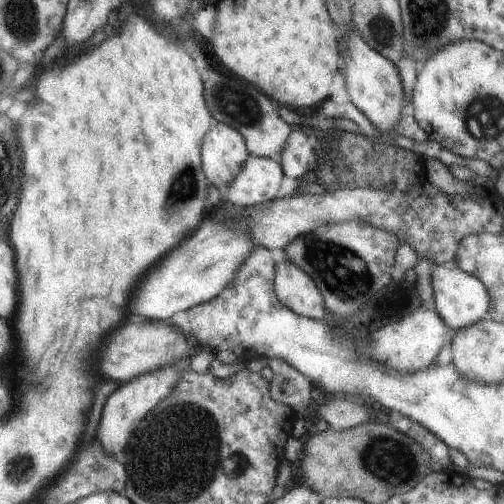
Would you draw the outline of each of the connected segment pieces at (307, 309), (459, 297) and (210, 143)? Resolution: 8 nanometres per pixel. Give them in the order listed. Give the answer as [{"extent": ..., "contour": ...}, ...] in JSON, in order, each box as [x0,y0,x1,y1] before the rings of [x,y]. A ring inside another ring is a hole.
[{"extent":[273,256,325,319],"contour":[[[283,256],[275,264],[273,278],[276,301],[297,315],[309,319],[321,319],[325,304],[315,280],[297,264]]]},{"extent":[431,265,490,331],"contour":[[[434,265],[431,272],[431,285],[435,300],[435,310],[453,331],[470,326],[483,319],[489,308],[490,297],[484,283],[476,276],[446,265]]]},{"extent":[201,123,249,186],"contour":[[[212,123],[201,146],[201,167],[210,185],[229,186],[249,156],[238,130],[224,123]]]}]

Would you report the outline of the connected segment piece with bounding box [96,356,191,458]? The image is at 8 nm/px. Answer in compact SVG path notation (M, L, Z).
M185 357L170 366L165 366L162 369L153 370L152 373L146 373L131 381L122 384L112 396L109 396L102 408L100 414L100 424L98 424L98 432L96 432L96 438L100 442L101 447L105 453L114 455L118 458L120 452L124 452L128 440L130 440L130 434L134 432L134 428L140 424L140 420L160 402L163 398L166 398L174 385L177 384L178 379L182 373L189 370L188 364L190 357Z

